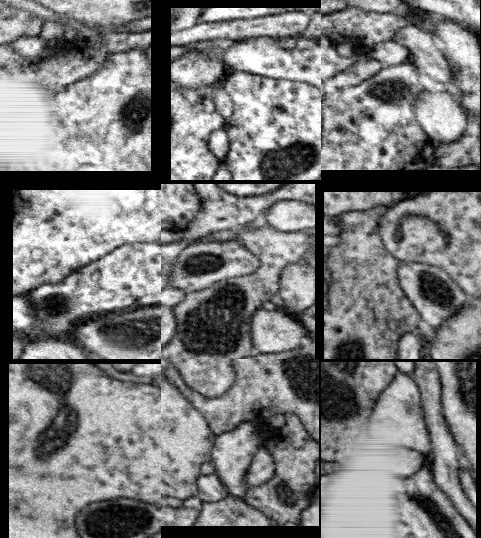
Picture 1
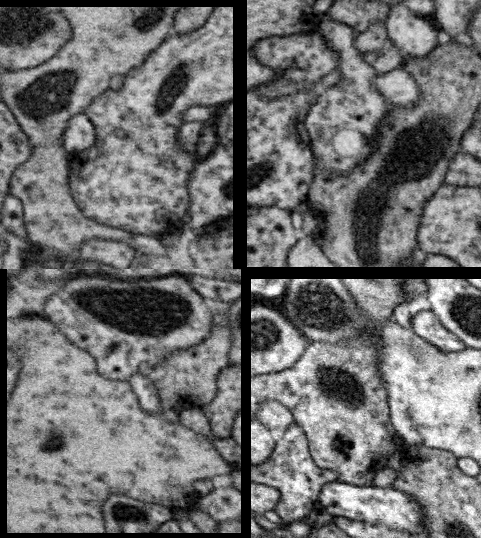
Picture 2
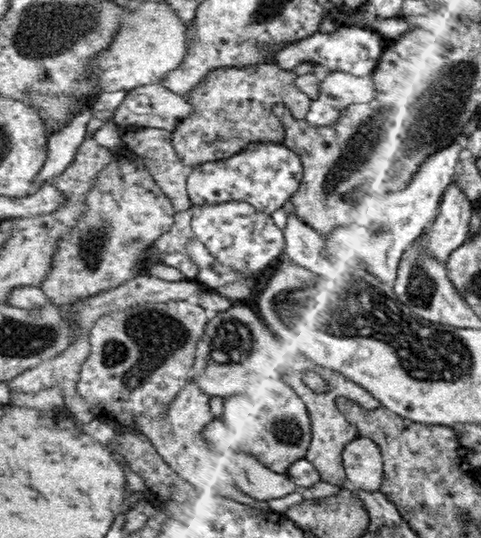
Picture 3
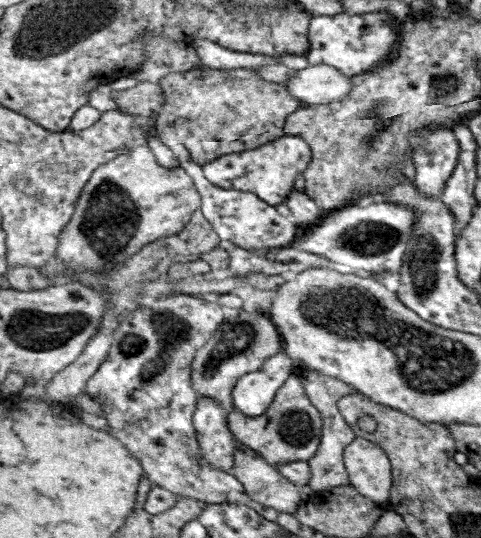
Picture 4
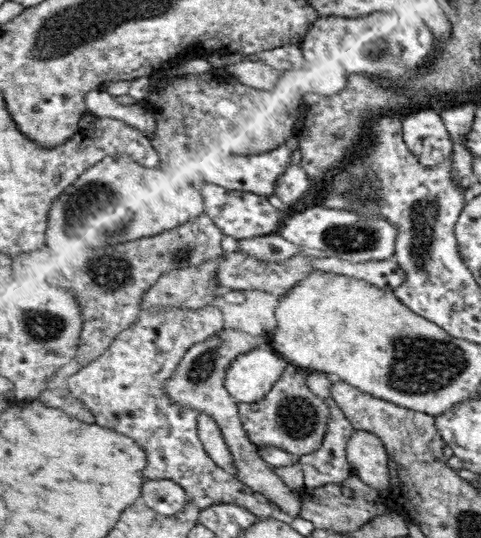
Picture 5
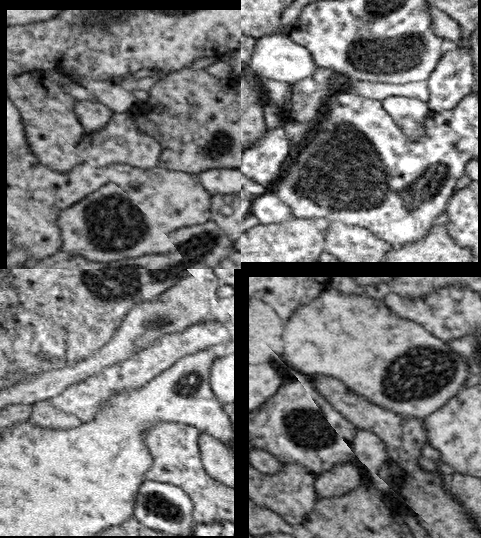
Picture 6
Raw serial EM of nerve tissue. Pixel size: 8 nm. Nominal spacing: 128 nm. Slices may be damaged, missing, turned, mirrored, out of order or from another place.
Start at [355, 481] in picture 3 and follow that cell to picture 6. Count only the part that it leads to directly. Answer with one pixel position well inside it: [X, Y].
[369, 454]

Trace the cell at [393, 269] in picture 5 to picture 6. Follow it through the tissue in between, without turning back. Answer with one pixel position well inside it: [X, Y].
[439, 251]

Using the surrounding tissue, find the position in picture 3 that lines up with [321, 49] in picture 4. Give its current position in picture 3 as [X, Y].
[326, 54]

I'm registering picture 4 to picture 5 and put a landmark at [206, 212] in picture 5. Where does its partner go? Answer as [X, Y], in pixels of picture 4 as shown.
[209, 215]

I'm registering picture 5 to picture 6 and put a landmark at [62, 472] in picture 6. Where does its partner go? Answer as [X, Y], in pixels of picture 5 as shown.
[69, 464]

